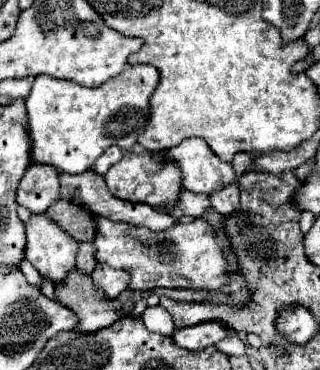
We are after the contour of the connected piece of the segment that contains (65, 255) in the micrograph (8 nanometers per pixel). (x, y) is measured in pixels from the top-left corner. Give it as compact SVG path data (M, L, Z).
M33 214L25 224L27 230L27 260L37 268L37 272L51 280L53 284L61 284L65 276L75 270L77 242L67 238L55 226L55 222L47 222L43 214Z

